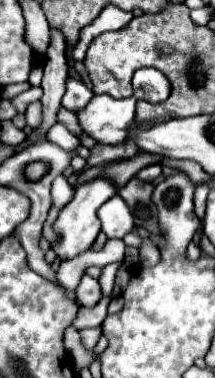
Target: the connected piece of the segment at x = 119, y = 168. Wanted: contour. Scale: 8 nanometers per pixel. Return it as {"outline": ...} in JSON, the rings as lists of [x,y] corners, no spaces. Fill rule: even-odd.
{"outline":[[[139,151],[133,159],[123,159],[119,163],[111,163],[103,169],[103,177],[113,179],[119,187],[123,187],[129,179],[133,179],[143,167],[149,167],[153,163],[161,163],[163,155],[151,155],[147,151]]]}

